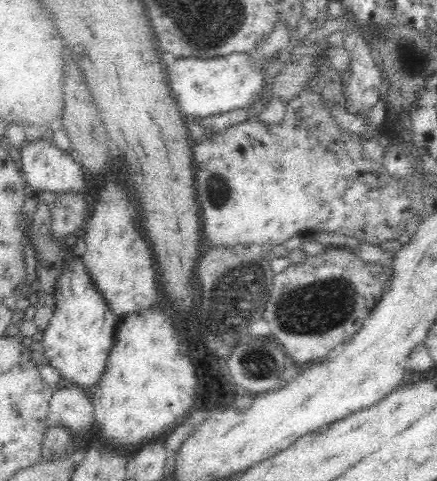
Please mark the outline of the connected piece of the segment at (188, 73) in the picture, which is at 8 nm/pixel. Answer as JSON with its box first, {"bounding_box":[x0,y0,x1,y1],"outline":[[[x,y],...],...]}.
{"bounding_box":[164,52,264,118],"outline":[[[253,52],[215,58],[172,58],[164,63],[166,80],[185,118],[206,118],[246,108],[264,87]]]}

